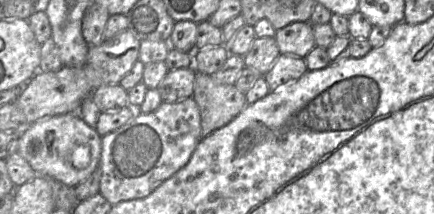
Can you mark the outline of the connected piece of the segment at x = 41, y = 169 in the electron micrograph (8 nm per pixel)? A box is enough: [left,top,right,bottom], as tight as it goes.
[17,113,101,187]

